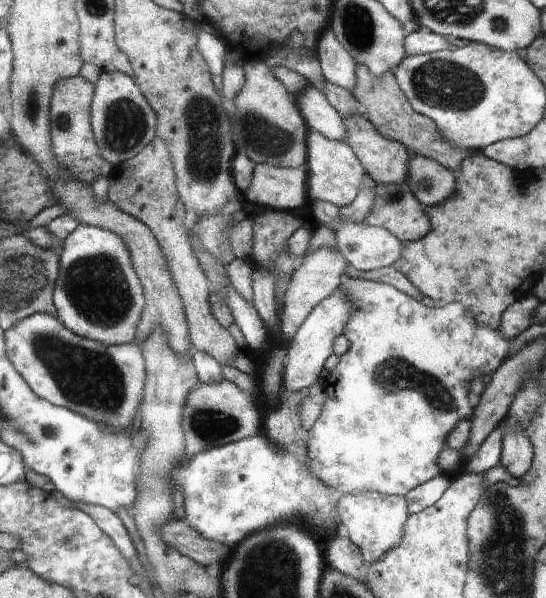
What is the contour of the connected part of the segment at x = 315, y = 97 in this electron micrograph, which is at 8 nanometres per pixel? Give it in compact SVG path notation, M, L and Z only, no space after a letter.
M308 84L293 100L299 107L300 113L304 115L309 130L316 130L336 141L342 140L344 137L342 118L319 89Z

